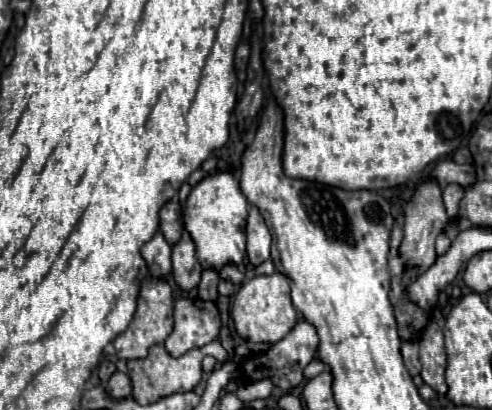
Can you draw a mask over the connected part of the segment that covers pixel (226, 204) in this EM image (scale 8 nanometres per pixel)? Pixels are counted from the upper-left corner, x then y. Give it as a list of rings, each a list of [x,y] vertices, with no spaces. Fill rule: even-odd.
[[[213,172],[205,176],[189,194],[185,204],[185,230],[197,244],[197,258],[203,268],[213,266],[219,270],[225,264],[241,264],[245,256],[245,222],[247,222],[247,198],[239,188],[239,182],[229,172]]]

